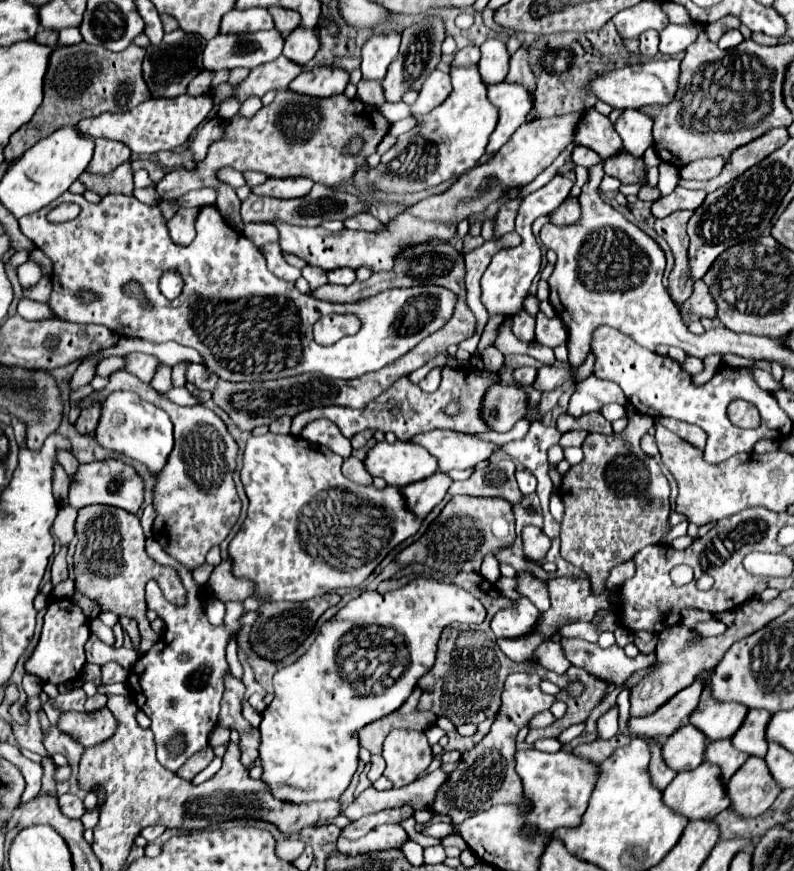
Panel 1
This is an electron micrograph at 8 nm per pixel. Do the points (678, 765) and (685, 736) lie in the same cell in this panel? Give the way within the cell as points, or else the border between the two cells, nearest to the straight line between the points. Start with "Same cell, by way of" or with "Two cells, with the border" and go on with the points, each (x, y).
Same cell, by way of (687, 751)

